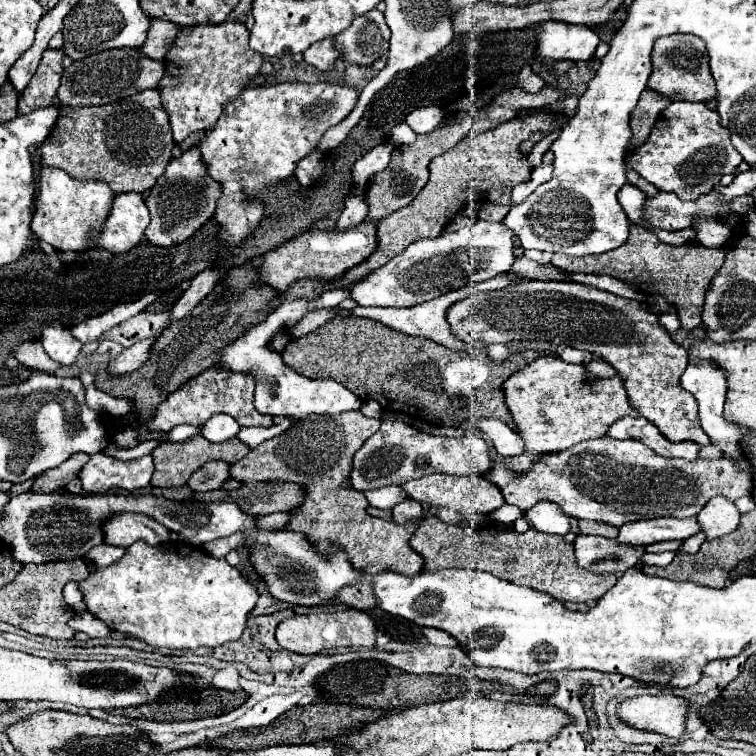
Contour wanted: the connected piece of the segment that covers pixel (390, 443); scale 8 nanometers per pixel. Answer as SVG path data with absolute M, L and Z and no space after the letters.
M382 421L382 427L364 441L364 445L354 453L350 485L360 491L378 489L384 485L402 485L406 479L424 477L428 473L450 473L450 475L484 475L490 467L490 449L486 441L468 431L460 437L438 437L418 431L406 423Z

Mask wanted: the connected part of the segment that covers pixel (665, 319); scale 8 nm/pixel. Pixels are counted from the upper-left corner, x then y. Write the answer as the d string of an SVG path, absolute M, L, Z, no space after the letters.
M670 307L670 309L659 316L660 325L664 325L664 329L668 329L668 333L674 333L678 327L680 327L680 319L678 319L678 313L676 313L676 307Z

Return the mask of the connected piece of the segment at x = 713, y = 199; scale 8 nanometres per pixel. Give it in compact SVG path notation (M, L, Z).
M658 191L654 197L648 197L644 203L644 221L654 229L680 231L692 225L696 217L718 217L720 195L716 191L696 199L682 201L674 193Z

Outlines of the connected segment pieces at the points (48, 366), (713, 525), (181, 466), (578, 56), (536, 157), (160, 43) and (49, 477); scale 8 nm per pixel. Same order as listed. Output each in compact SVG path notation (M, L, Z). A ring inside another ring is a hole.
M24 343L24 345L20 345L20 347L16 349L14 357L16 357L22 365L26 365L26 367L36 367L36 369L42 369L42 371L46 371L46 373L56 373L56 371L62 369L60 363L52 361L52 359L44 353L44 349L42 349L40 343Z
M716 497L704 505L704 509L698 515L698 521L710 541L732 533L740 523L740 511L730 499Z
M196 435L192 439L186 439L182 443L160 443L154 451L152 451L152 459L154 459L154 475L152 475L152 481L150 485L152 487L184 487L190 479L190 475L202 467L202 463L208 463L208 461L214 461L214 459L222 459L226 463L236 463L240 461L246 453L250 451L248 445L244 445L240 439L232 437L224 443L210 443L208 439Z
M540 23L540 59L568 59L568 61L590 61L600 43L598 35L586 25L564 25L564 23Z
M554 131L552 135L548 135L546 141L542 141L540 145L536 145L536 149L532 149L532 153L528 155L528 159L530 159L530 169L534 169L534 167L538 167L538 165L542 163L542 155L550 149L550 145L554 143L556 137L558 137L558 131Z
M152 19L152 31L148 31L148 43L144 43L142 51L158 61L164 61L172 39L178 35L180 27L172 23L164 23L162 19Z
M84 453L72 455L72 459L68 459L62 465L58 465L58 467L48 469L46 473L42 473L36 479L36 483L32 485L32 491L34 493L54 493L58 489L64 489L68 485L68 481L74 479L80 473L80 469L86 465L88 459L90 457L84 455Z

